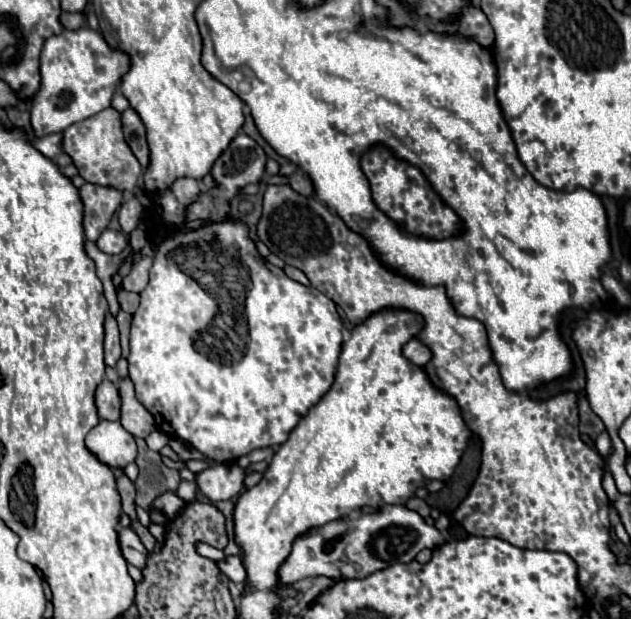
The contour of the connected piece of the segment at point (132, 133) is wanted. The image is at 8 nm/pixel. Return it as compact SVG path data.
M128 108L126 112L122 112L122 126L124 126L124 136L128 146L132 148L134 156L138 158L138 162L142 164L142 168L146 170L150 164L150 150L146 144L146 134L144 134L144 124L140 120L140 116Z

